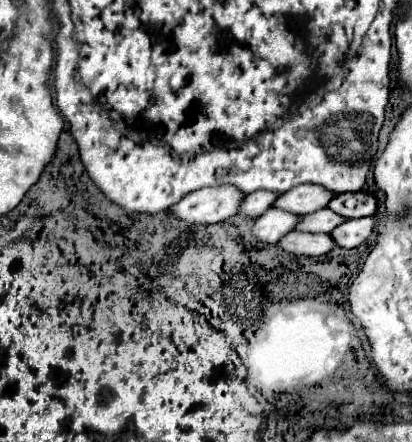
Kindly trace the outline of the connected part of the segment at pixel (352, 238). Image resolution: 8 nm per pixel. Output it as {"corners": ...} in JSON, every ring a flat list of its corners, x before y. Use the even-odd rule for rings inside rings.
{"corners":[[358,218,358,220,344,220,336,230,330,232,332,240,340,248,356,248,364,240,368,240,376,228,376,218]]}

